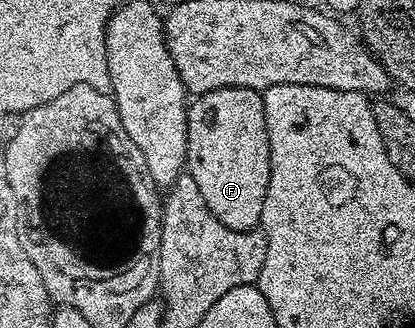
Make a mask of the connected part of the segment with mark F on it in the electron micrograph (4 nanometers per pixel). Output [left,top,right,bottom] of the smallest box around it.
[185,87,270,233]

